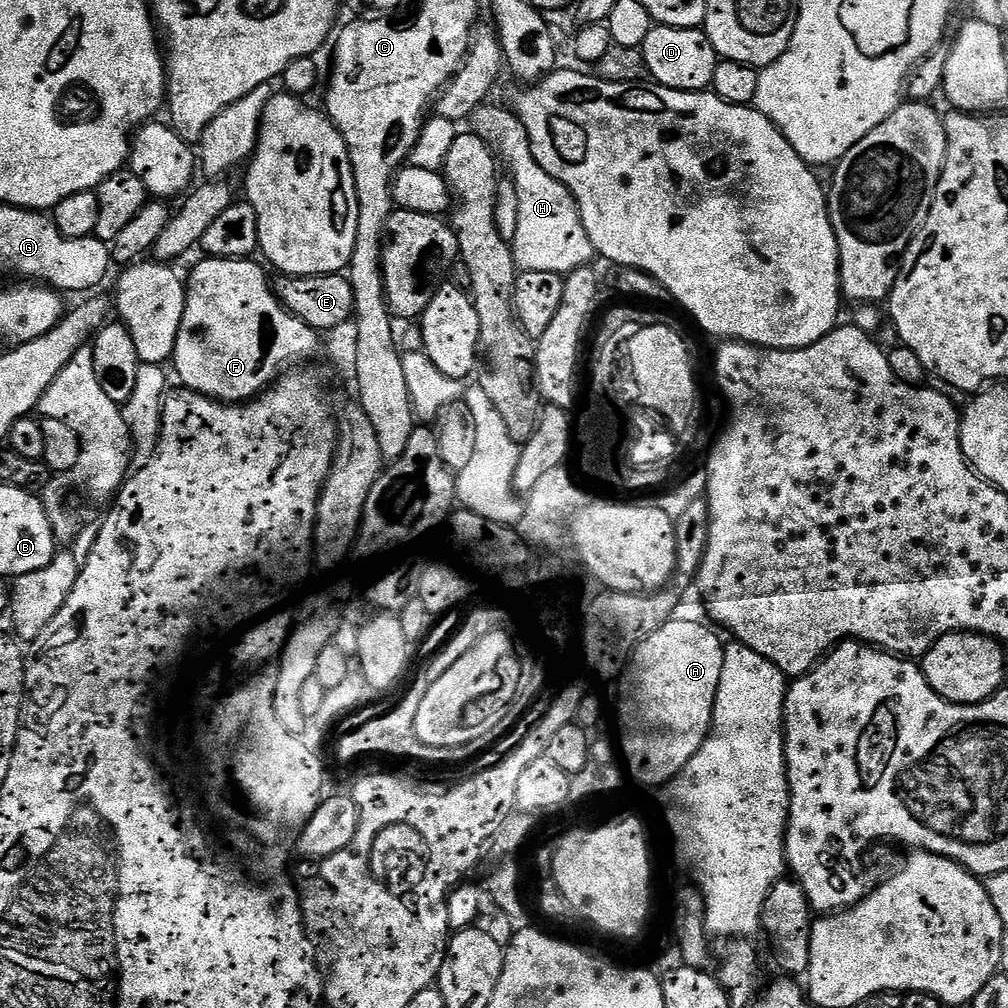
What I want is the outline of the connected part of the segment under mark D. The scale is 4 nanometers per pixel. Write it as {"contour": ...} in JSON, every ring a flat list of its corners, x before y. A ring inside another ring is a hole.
{"contour":[[665,24,654,26,650,34,646,34,642,51,655,83,683,92,711,89,718,57,710,38,700,28,671,28]]}

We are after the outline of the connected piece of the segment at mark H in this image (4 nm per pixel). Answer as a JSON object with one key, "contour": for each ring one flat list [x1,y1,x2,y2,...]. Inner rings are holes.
{"contour":[[485,102,472,113,470,128,494,146,503,163,504,160,508,163,508,172,512,175,510,182,518,190,518,230,510,242,517,269,520,272,552,272,560,268,567,274,591,265,594,259,592,243,586,234,586,226,582,226,580,208,570,190,538,166,538,158,534,158,534,150,530,148,530,134,526,134,526,126,522,126,515,111,492,103]]}

